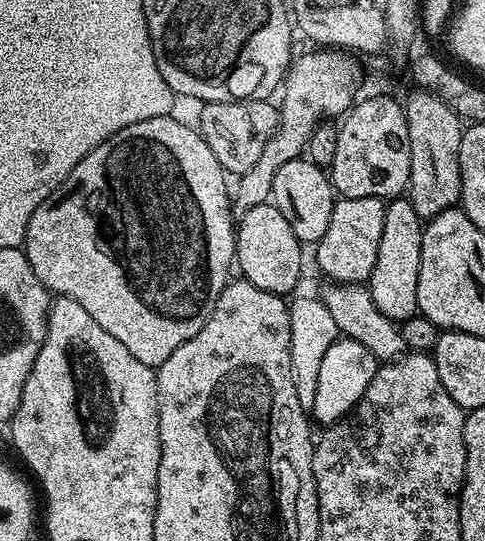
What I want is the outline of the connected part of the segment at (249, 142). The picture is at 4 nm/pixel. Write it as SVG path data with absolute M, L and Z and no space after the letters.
M263 96L246 98L240 102L205 102L198 108L199 122L197 129L199 135L213 148L213 156L221 164L221 168L228 175L238 176L249 172L253 164L261 156L265 144L279 131L279 107L273 101Z

